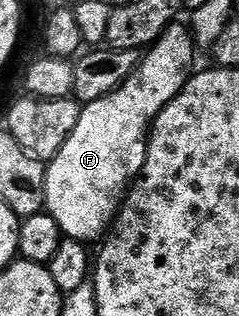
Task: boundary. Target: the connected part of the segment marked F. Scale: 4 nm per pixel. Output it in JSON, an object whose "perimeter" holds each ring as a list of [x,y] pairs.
{"perimeter":[[[181,23],[169,26],[164,34],[138,60],[137,69],[113,93],[103,99],[84,106],[79,115],[79,123],[75,123],[75,131],[71,131],[71,139],[63,143],[59,155],[48,162],[45,170],[45,209],[59,223],[62,234],[70,241],[86,243],[100,242],[108,234],[127,190],[141,176],[141,168],[147,155],[148,139],[153,128],[153,120],[179,95],[179,91],[189,82],[193,65],[193,34]]]}

